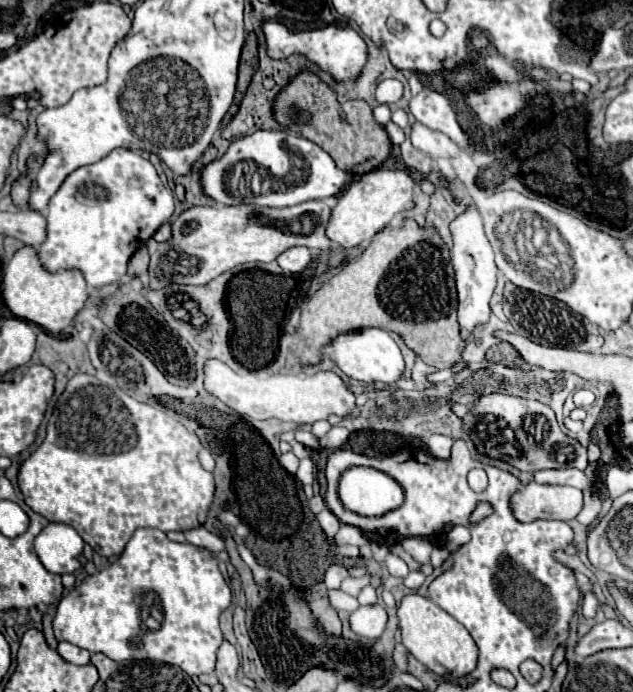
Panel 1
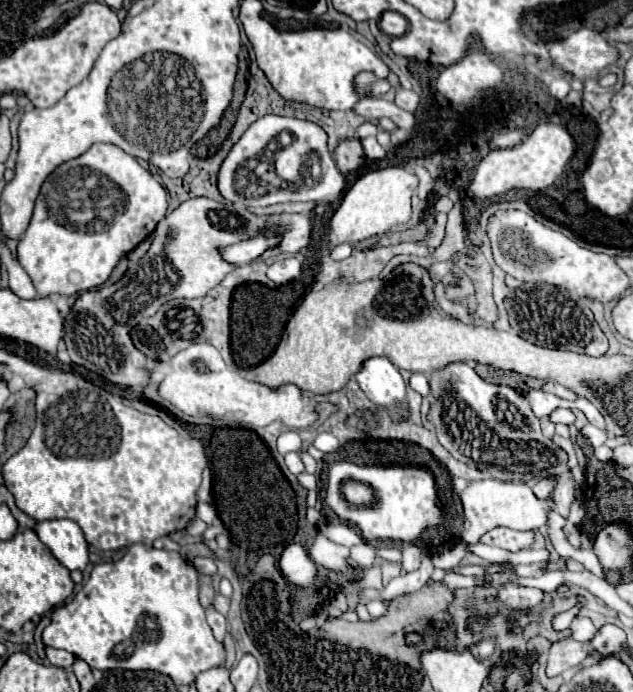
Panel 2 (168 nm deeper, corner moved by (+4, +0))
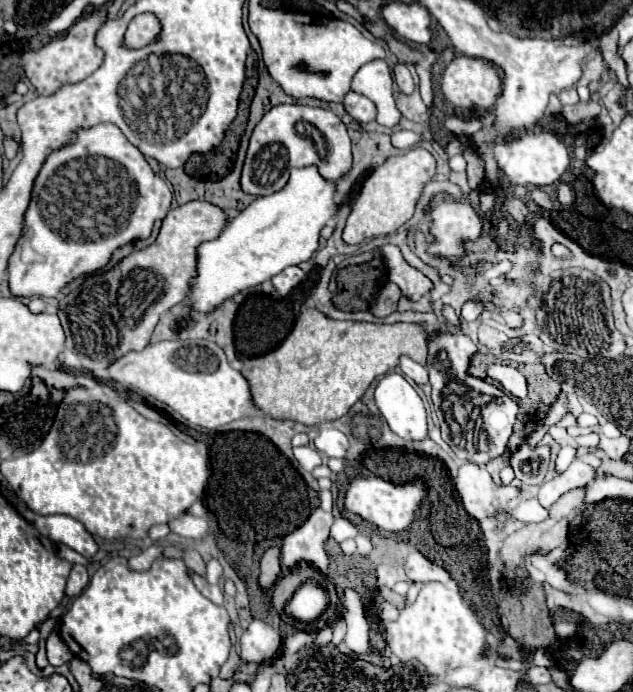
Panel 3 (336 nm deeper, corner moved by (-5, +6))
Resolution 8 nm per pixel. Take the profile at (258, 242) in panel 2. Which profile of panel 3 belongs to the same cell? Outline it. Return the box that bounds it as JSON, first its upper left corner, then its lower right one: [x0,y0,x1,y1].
[188,166,340,312]

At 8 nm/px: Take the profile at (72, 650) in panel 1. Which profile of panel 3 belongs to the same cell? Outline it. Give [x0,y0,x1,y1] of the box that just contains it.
[46,632,72,666]

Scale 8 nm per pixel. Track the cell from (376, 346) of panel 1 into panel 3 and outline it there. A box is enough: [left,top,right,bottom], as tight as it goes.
[376,374,426,440]

